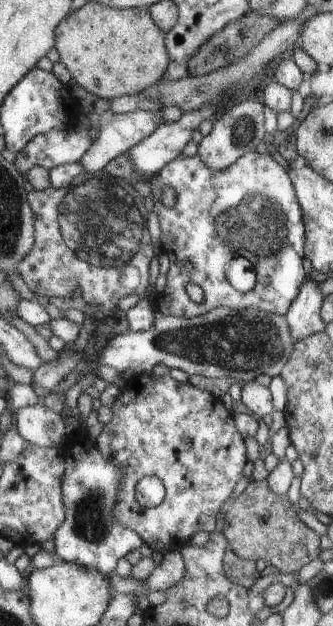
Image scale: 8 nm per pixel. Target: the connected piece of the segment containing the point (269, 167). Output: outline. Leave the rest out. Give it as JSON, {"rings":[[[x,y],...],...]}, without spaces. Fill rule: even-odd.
{"rings":[[[251,151],[224,171],[211,170],[198,154],[190,157],[181,154],[148,179],[155,204],[154,212],[160,220],[160,248],[170,255],[171,260],[166,274],[165,290],[153,300],[157,312],[188,319],[217,307],[259,309],[276,315],[285,315],[288,312],[306,277],[303,268],[303,256],[306,255],[303,254],[304,211],[299,206],[300,202],[297,202],[296,188],[293,188],[294,183],[289,175],[271,155],[265,156]],[[165,187],[171,187],[176,192],[176,203],[171,208],[162,203],[162,190]],[[237,257],[245,257],[256,270],[256,283],[247,292],[237,290],[226,277],[230,262]],[[188,282],[203,289],[203,302],[195,303],[189,299],[185,291]]]}

